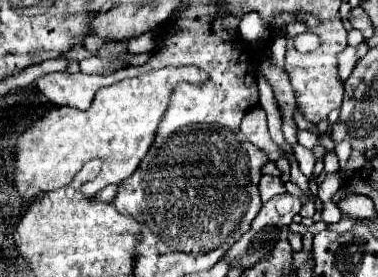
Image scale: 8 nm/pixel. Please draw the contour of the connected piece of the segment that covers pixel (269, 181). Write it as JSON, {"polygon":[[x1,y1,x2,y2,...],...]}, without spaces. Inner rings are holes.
{"polygon":[[268,174,262,176,258,188,260,188,262,202,268,202,272,196,276,196,276,194,284,194,284,192,286,192,284,182,282,182,278,176,268,176]]}

